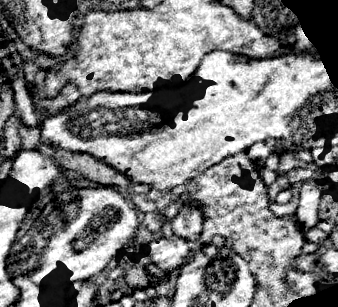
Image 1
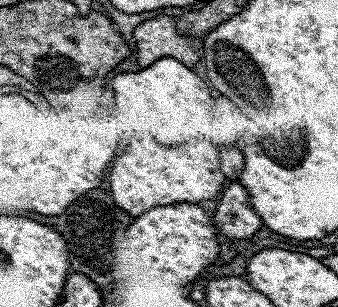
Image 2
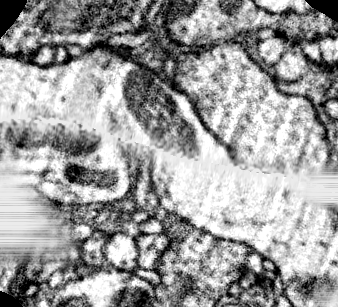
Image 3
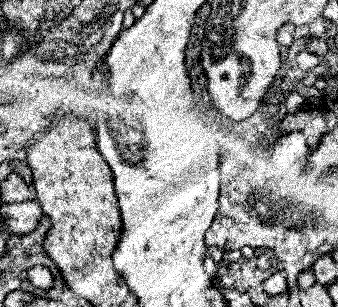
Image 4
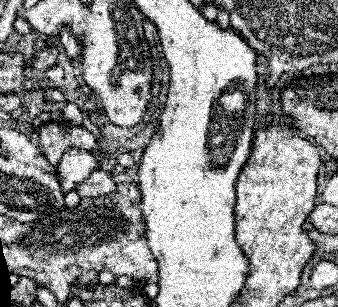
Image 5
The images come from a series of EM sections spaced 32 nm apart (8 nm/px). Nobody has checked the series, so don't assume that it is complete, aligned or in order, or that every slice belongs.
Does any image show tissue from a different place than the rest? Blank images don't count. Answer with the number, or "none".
2

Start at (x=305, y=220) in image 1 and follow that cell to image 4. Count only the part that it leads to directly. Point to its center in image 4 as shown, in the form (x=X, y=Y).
(x=275, y=285)

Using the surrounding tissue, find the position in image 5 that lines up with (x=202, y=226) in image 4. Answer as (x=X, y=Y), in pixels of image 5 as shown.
(x=159, y=251)

